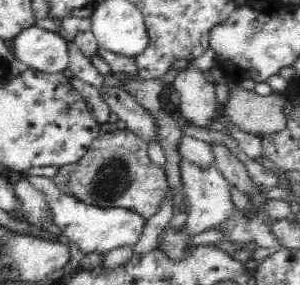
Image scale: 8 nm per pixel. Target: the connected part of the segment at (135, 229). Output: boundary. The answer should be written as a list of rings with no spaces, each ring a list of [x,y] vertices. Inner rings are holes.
[[[27,173],[18,175],[18,178],[29,181],[35,189],[40,190],[45,195],[49,203],[50,214],[52,214],[52,222],[59,226],[63,230],[62,234],[67,236],[73,244],[77,244],[77,248],[80,248],[85,254],[104,256],[110,250],[121,248],[121,246],[132,246],[133,248],[147,222],[147,219],[137,212],[126,208],[99,208],[85,204],[77,200],[77,197],[61,192],[55,181],[49,178],[30,176]]]

